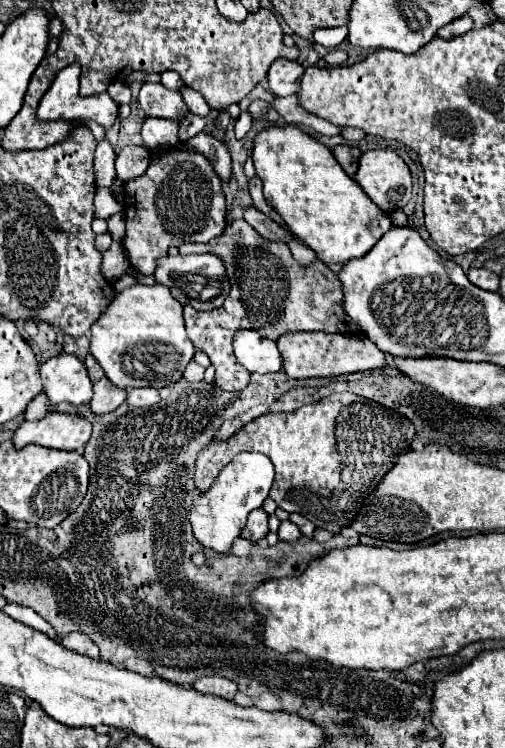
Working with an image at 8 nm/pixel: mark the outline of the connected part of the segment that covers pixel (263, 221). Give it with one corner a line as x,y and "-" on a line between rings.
244,207
244,219
264,237
270,241
288,241
292,237
292,233
288,233
288,229
282,229
278,223
274,223
270,217
266,217
264,213
260,213
256,207

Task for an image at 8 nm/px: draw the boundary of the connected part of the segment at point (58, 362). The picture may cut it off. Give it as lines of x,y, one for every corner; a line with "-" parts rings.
60,353
50,357
40,367
44,393
52,405
58,403
72,403
82,405
90,403
92,399
92,381
84,363
76,355

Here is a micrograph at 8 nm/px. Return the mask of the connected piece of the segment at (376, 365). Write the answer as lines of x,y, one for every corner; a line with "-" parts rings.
286,333
278,339
278,349
284,359
284,371
286,375
294,379
306,379
306,377
336,377
346,373
364,373
372,369
384,369
386,357
384,353
362,335
330,335
330,333

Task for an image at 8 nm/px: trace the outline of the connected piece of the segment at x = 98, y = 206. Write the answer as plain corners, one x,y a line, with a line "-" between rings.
98,187
96,191
96,197
94,197
94,209
96,209
96,217
108,221
114,213
120,211
120,205
116,203
114,195
110,193
110,189
104,189
104,187

